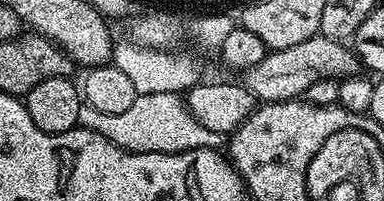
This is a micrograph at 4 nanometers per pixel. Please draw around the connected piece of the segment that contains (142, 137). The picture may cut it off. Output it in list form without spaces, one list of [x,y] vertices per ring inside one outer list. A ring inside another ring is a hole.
[[[177,93],[139,94],[131,107],[116,116],[105,112],[96,112],[96,108],[83,104],[80,108],[78,126],[91,130],[127,151],[160,152],[162,154],[179,154],[181,151],[192,151],[208,147],[221,149],[226,142],[225,135],[209,131],[200,124],[187,108],[181,95]]]

